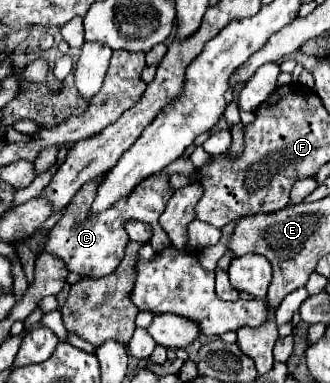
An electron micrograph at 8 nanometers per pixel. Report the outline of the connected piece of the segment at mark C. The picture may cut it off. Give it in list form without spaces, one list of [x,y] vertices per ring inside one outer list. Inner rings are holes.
[[[163,171],[163,173],[155,173],[147,179],[143,179],[141,185],[137,185],[125,199],[119,199],[115,205],[111,205],[109,209],[105,209],[101,213],[91,213],[91,203],[95,199],[95,191],[103,177],[105,177],[105,173],[93,181],[87,181],[77,191],[77,195],[65,207],[63,217],[49,231],[49,237],[45,243],[45,253],[59,257],[71,273],[77,273],[83,277],[103,277],[103,275],[111,275],[117,269],[117,265],[121,263],[121,259],[125,255],[125,245],[129,243],[129,237],[125,233],[125,223],[131,219],[145,221],[151,225],[153,235],[150,245],[156,252],[170,247],[171,244],[168,235],[157,223],[159,215],[165,211],[165,205],[173,195],[173,189],[169,185],[169,173]]]

